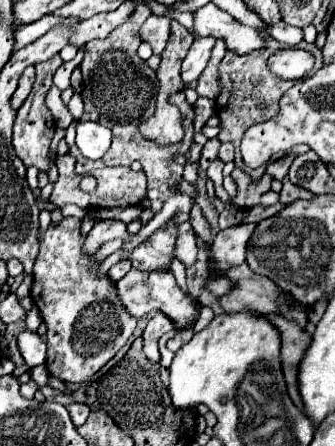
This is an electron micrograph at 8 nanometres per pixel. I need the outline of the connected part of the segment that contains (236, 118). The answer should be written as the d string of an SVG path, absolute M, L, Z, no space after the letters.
M258 28L260 34L264 34L264 50L256 50L256 54L232 54L232 50L226 52L224 56L224 78L220 78L220 84L228 92L220 92L216 98L216 108L220 116L220 142L232 142L234 146L240 146L240 140L244 132L256 124L270 120L272 116L278 114L278 102L280 96L284 96L286 90L292 88L294 82L282 82L276 76L270 74L266 60L268 60L268 48L282 48L278 40L274 40L264 28Z

